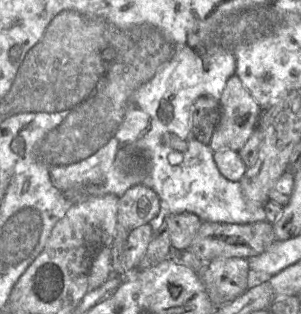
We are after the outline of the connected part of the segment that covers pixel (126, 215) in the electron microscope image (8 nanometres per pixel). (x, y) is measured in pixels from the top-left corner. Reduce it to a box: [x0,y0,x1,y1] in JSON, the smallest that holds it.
[111,184,162,276]

